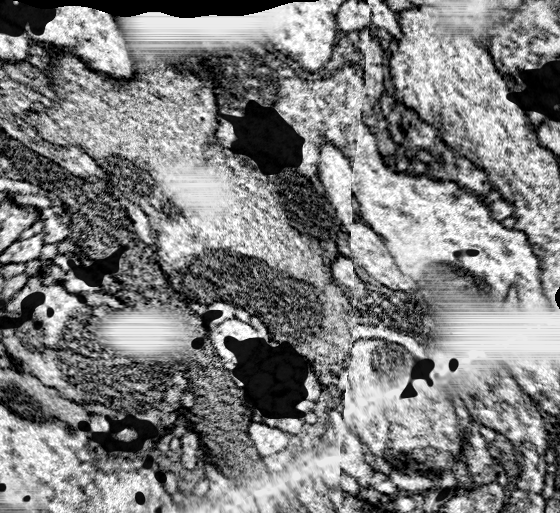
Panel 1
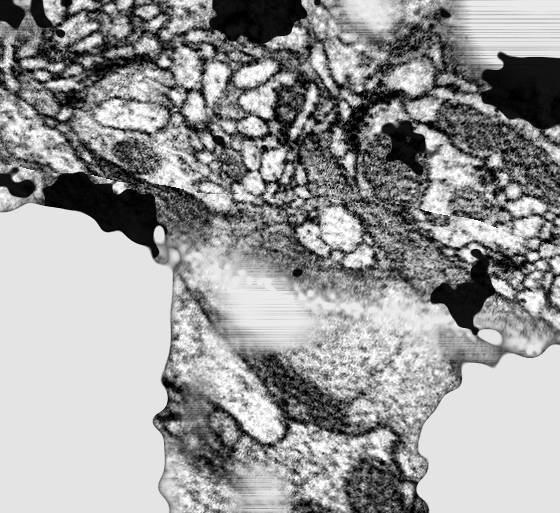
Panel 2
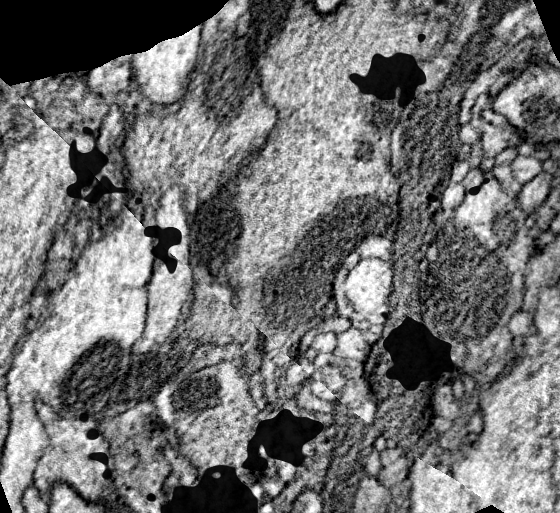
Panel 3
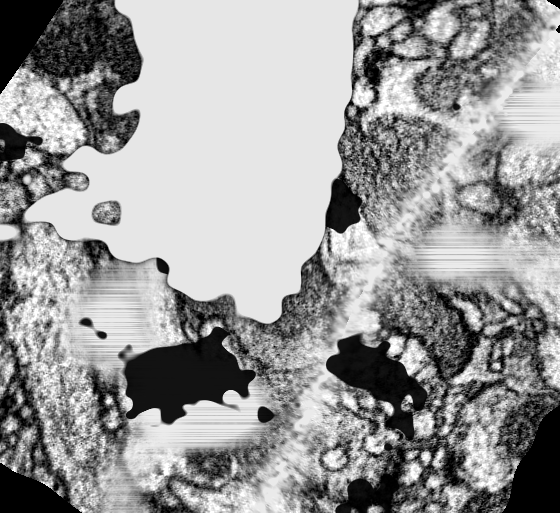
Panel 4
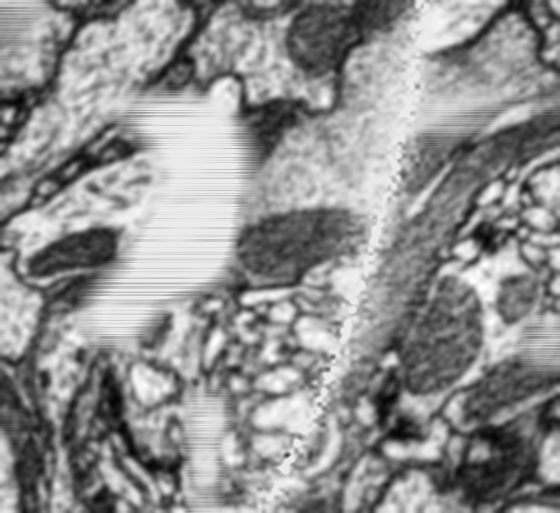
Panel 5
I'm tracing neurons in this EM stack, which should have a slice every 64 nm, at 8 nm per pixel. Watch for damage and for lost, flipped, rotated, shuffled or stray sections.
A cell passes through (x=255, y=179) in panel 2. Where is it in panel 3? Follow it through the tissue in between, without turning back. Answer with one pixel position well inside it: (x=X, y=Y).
(x=322, y=343)

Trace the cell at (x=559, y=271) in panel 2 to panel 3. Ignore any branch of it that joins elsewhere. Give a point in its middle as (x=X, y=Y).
(x=493, y=141)

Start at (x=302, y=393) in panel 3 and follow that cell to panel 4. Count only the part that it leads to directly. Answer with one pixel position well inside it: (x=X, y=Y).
(x=426, y=374)

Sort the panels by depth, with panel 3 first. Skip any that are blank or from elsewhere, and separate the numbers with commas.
3, 1, 4, 5, 2

